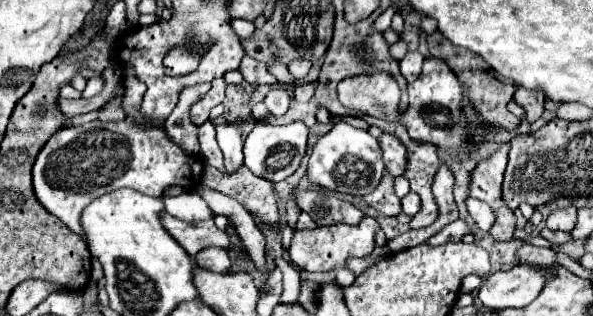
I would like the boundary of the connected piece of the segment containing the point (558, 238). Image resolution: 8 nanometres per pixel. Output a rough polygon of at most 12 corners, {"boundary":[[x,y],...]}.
{"boundary":[[541,230],[541,236],[553,244],[565,244],[571,238],[567,232]]}

